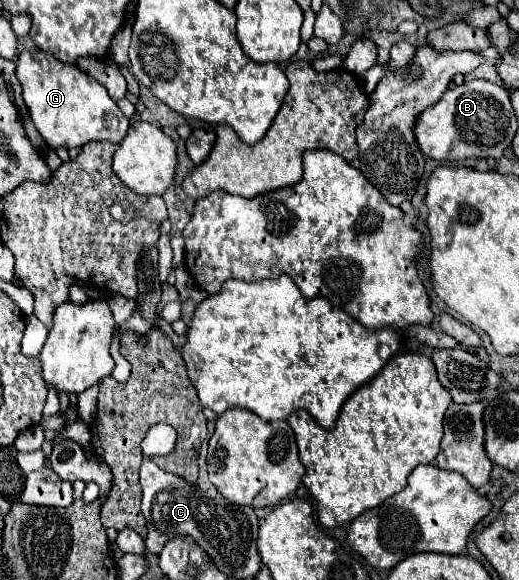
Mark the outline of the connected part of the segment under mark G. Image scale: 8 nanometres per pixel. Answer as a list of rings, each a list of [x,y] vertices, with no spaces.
[[[21,52],[19,60],[17,60],[17,80],[23,86],[23,100],[29,108],[31,120],[35,124],[35,128],[39,130],[39,134],[45,138],[45,142],[57,150],[61,146],[65,148],[81,148],[83,144],[91,142],[91,140],[109,140],[109,142],[121,142],[121,138],[125,136],[127,128],[129,128],[129,118],[117,108],[117,104],[109,98],[107,90],[93,80],[89,74],[81,72],[77,66],[73,64],[63,64],[59,60],[55,60],[51,54],[47,52]]]

